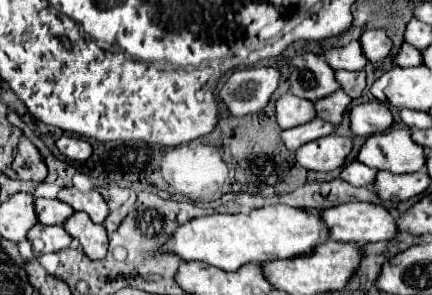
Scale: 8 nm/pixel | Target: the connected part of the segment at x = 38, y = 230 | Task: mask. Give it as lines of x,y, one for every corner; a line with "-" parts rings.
37,223
37,225
29,231
27,239
33,241
35,237
43,239
43,243
45,243
43,253
51,253
51,251
67,249
67,247
71,245
71,241
73,241
73,237
65,231
63,225
53,225
53,227
51,227
51,225
41,225
41,223

